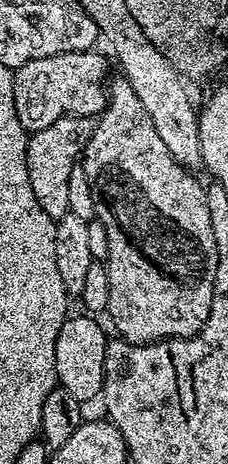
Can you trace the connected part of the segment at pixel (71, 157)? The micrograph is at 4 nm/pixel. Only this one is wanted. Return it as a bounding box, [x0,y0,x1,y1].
[26,118,92,220]

